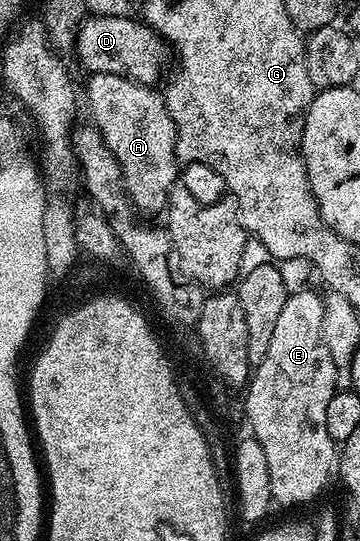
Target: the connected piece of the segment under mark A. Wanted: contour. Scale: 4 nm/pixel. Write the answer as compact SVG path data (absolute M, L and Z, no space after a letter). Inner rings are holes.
M107 73L89 74L90 82L86 85L86 101L90 104L92 124L100 131L108 151L116 159L116 163L122 172L122 188L139 214L161 214L167 208L170 191L179 180L178 169L180 162L174 156L176 147L176 127L172 123L172 115L168 115L165 96L157 88L149 85L141 85L139 81L133 81L120 75L108 75Z

